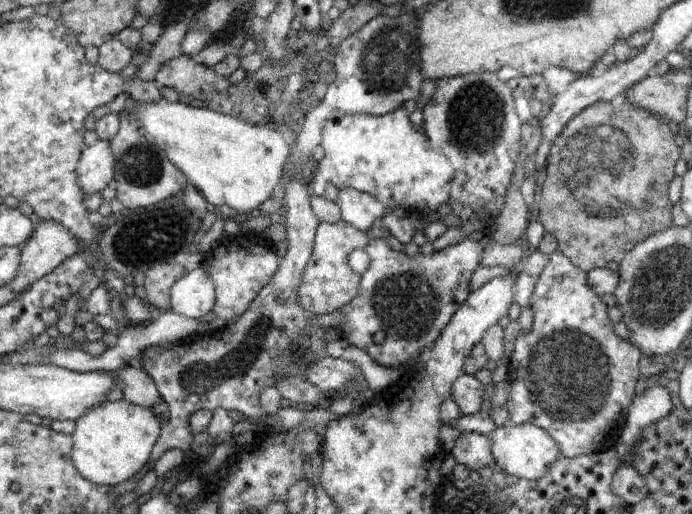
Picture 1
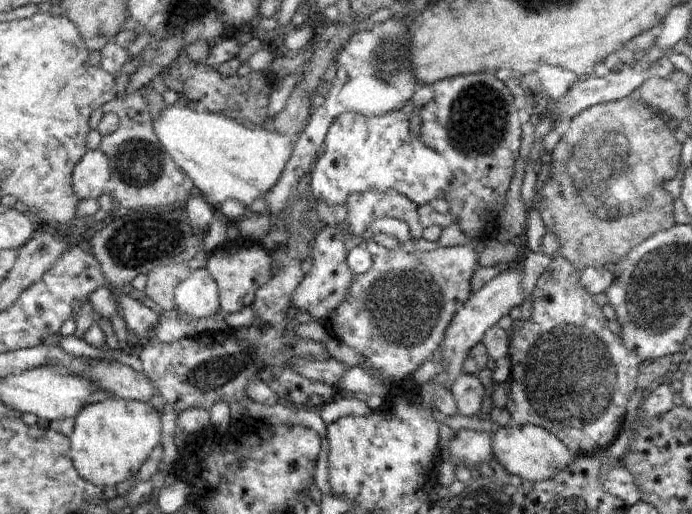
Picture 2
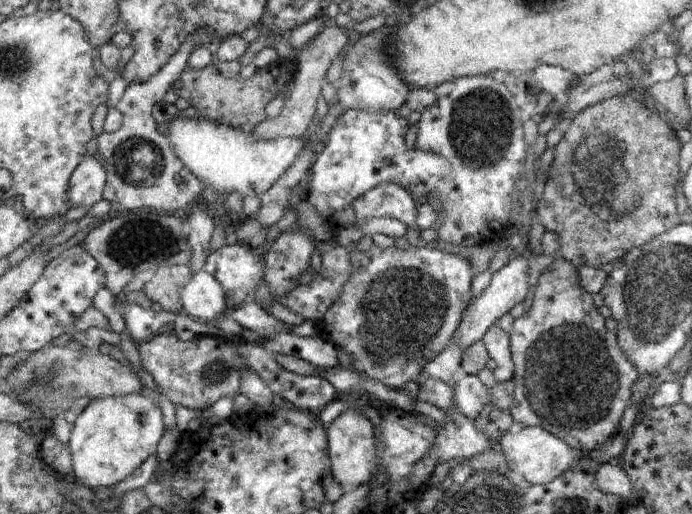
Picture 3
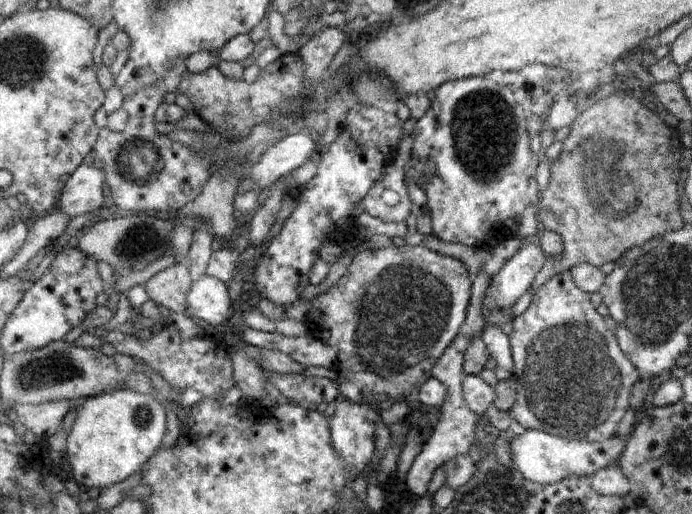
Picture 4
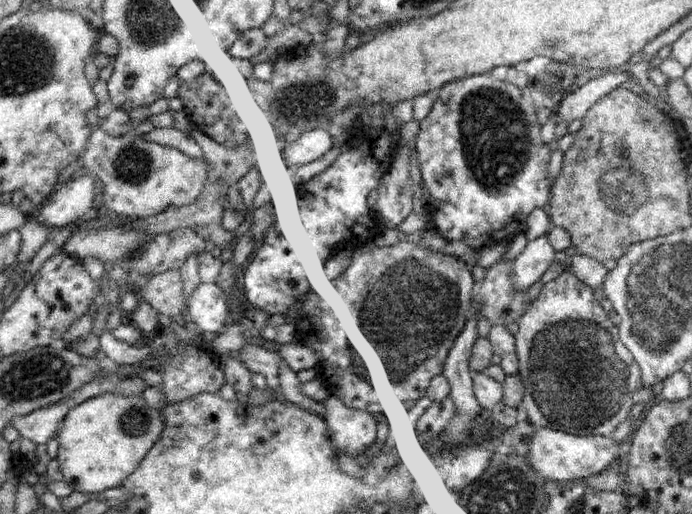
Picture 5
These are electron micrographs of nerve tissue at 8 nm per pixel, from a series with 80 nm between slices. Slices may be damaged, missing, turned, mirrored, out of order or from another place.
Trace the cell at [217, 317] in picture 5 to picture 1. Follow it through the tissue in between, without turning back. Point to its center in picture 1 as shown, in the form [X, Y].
[194, 296]

